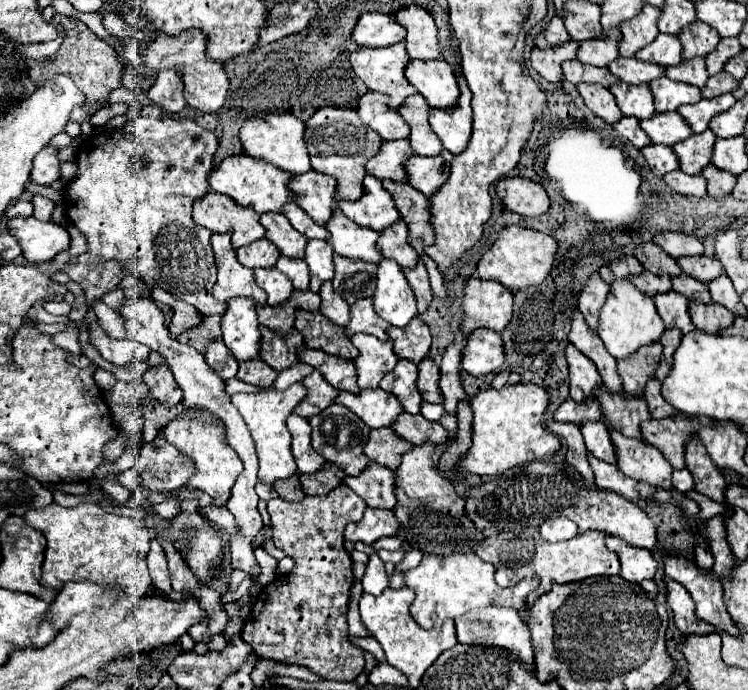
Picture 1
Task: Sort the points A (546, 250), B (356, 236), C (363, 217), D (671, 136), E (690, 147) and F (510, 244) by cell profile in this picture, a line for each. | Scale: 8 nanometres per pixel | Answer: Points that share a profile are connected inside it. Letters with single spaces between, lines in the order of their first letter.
A F
B
C
D
E

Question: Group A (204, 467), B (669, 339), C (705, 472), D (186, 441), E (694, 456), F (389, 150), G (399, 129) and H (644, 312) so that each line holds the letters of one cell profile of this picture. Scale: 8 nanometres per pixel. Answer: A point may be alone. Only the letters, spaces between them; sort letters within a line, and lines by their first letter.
A D
B
C E
F
G
H

